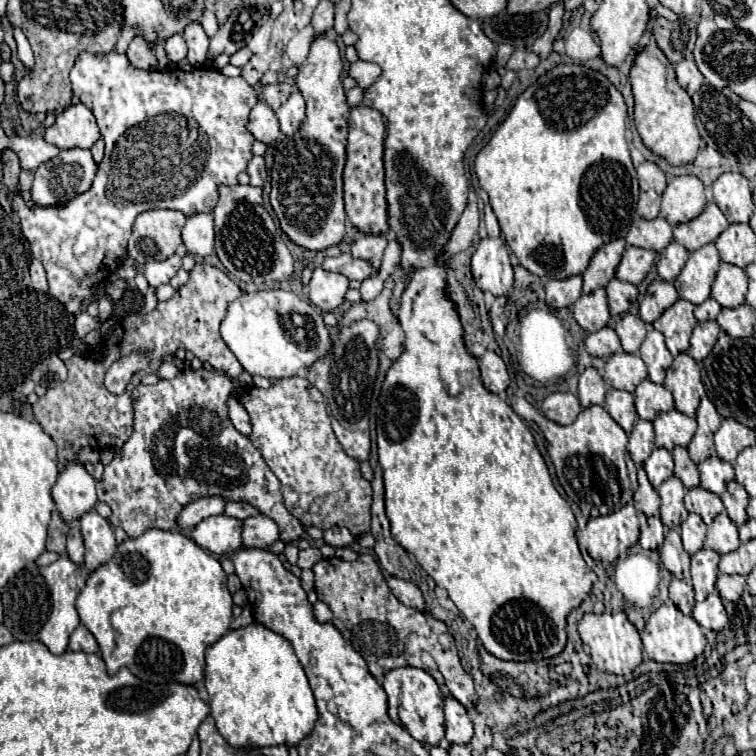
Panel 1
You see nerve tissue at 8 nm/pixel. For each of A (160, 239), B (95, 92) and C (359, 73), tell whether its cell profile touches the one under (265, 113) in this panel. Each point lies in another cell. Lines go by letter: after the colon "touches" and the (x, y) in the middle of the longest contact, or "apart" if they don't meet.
A: apart
B: touches (248, 121)
C: apart

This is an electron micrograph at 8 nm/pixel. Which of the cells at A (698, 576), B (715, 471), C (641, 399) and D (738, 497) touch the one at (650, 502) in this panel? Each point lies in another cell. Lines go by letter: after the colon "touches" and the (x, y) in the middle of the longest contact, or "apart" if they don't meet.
A: apart
B: apart
C: apart
D: apart

